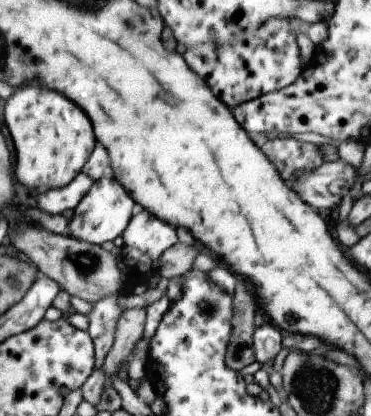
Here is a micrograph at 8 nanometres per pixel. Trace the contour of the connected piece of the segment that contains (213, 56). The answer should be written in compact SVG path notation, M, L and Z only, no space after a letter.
M274 16L264 20L258 28L254 30L244 30L242 40L238 40L234 46L220 46L220 50L212 48L206 44L198 44L192 48L186 48L182 58L186 66L190 68L196 76L199 76L208 88L230 109L236 105L242 104L253 98L266 94L267 92L276 92L282 90L285 86L292 84L298 78L298 75L304 69L304 62L299 55L299 48L292 33L295 16Z

